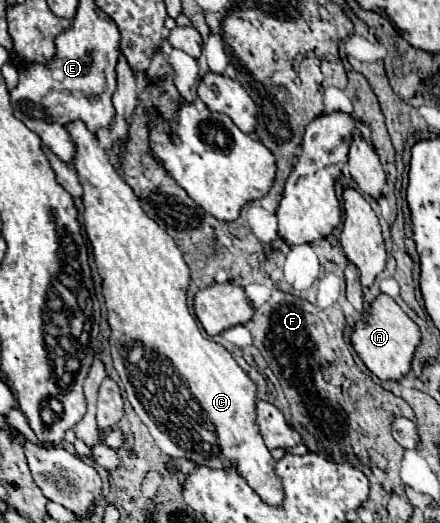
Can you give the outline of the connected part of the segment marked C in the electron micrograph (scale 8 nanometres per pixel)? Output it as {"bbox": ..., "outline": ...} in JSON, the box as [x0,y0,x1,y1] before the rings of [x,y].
{"bbox":[68,121,284,507],"outline":[[[76,121],[70,123],[68,129],[72,141],[76,143],[74,169],[78,171],[84,187],[84,225],[94,249],[98,271],[102,275],[102,295],[106,299],[108,321],[112,327],[110,351],[114,367],[126,387],[128,401],[148,427],[162,453],[214,469],[234,467],[264,503],[280,507],[284,501],[284,491],[274,471],[276,461],[266,449],[256,421],[256,383],[242,371],[224,345],[204,335],[196,317],[190,315],[186,303],[190,267],[186,265],[182,251],[176,247],[174,239],[142,211],[138,197],[116,173],[106,151],[98,145],[98,139],[86,129],[86,125]]]}

